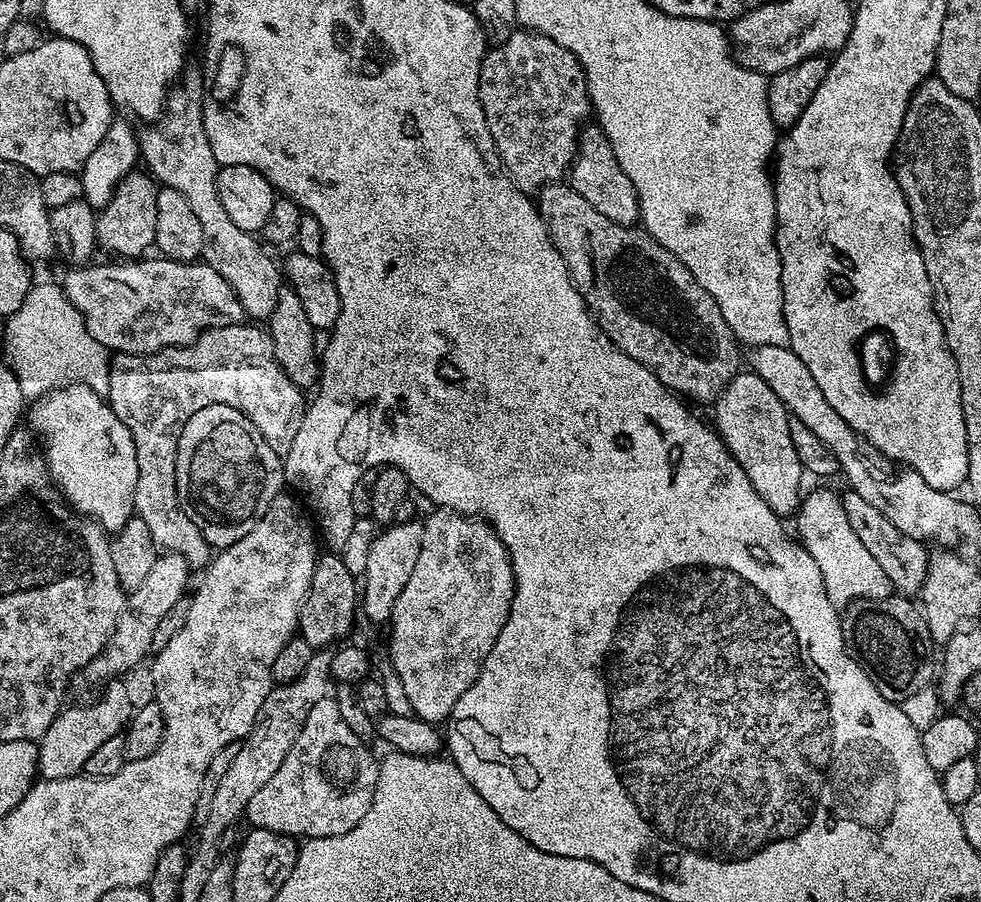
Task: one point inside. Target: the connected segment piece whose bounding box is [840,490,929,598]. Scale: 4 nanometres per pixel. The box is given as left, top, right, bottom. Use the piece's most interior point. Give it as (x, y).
(904, 560)

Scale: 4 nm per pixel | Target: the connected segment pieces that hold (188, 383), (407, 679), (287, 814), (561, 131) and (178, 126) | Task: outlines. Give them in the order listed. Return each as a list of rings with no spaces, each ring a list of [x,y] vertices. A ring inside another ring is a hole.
[[[252,322],[223,324],[217,328],[205,328],[192,344],[183,344],[177,348],[163,348],[149,356],[131,356],[125,352],[111,357],[110,386],[106,393],[108,405],[118,414],[118,418],[130,430],[134,438],[134,450],[138,454],[138,486],[134,490],[135,515],[146,522],[150,529],[150,538],[154,538],[157,549],[178,554],[187,562],[189,569],[203,570],[210,563],[210,549],[202,530],[186,518],[180,505],[176,489],[176,443],[182,434],[182,426],[198,410],[211,404],[234,406],[258,426],[262,438],[270,442],[270,450],[283,458],[290,450],[294,437],[298,435],[298,426],[302,426],[306,407],[305,393],[290,378],[274,354],[274,342],[263,327]]]
[[[436,508],[429,514],[428,520],[423,521],[424,533],[422,534],[422,550],[418,554],[418,562],[414,562],[414,574],[410,574],[410,582],[402,590],[398,602],[394,602],[390,629],[392,628],[392,637],[388,640],[388,652],[392,655],[392,668],[400,675],[400,688],[404,691],[404,696],[408,699],[411,711],[419,720],[425,720],[427,724],[436,726],[441,722],[439,720],[448,720],[452,715],[454,706],[466,690],[480,676],[482,666],[494,646],[498,642],[498,634],[502,634],[502,626],[506,626],[506,618],[510,614],[512,599],[516,593],[516,583],[512,573],[512,563],[508,557],[506,546],[502,538],[488,525],[487,520],[480,519],[479,516],[464,516],[460,512],[452,512],[449,508]]]
[[[335,698],[318,702],[310,710],[285,761],[262,790],[250,800],[246,811],[246,820],[249,820],[247,823],[254,828],[274,830],[293,838],[326,838],[354,830],[354,826],[358,826],[358,822],[366,818],[366,810],[370,810],[380,769],[377,757],[372,757],[364,748],[367,748],[365,741],[359,740],[354,730],[350,730],[350,726],[342,722],[342,714],[338,714],[338,702]]]
[[[518,30],[506,38],[506,42],[489,47],[484,53],[484,60],[480,64],[480,105],[482,114],[486,114],[486,126],[490,126],[490,134],[494,138],[494,146],[500,155],[500,163],[509,178],[518,186],[518,190],[529,194],[539,193],[540,189],[548,184],[554,184],[563,181],[569,175],[572,160],[576,157],[576,142],[581,128],[585,127],[587,118],[592,112],[592,99],[588,96],[588,83],[584,77],[582,66],[578,58],[566,46],[558,46],[554,38],[546,38],[546,34],[535,30]]]
[[[185,67],[178,83],[164,101],[163,112],[155,122],[145,127],[148,128],[145,132],[139,133],[140,154],[143,163],[148,163],[147,171],[163,187],[178,190],[185,195],[186,202],[190,202],[198,223],[202,225],[200,256],[203,263],[218,270],[218,274],[230,282],[238,302],[244,307],[245,317],[264,322],[271,317],[278,302],[282,272],[278,264],[268,257],[269,249],[253,233],[234,226],[230,214],[226,214],[222,206],[222,198],[218,198],[218,165],[214,150],[210,150],[210,138],[206,138],[204,125],[204,89],[203,71],[199,67]]]

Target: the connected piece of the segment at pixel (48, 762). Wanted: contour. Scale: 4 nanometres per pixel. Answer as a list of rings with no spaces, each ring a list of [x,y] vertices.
[[[108,682],[103,685],[104,693],[93,704],[80,704],[77,708],[65,707],[50,722],[50,730],[42,734],[36,750],[36,770],[43,779],[57,780],[81,775],[86,762],[94,750],[110,738],[121,735],[132,718],[134,703],[124,682]]]

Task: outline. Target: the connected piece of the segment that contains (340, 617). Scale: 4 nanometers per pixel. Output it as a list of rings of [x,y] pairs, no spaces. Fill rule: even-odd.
[[[321,555],[314,566],[314,574],[310,578],[308,597],[300,608],[298,634],[314,649],[327,649],[337,642],[343,641],[352,628],[356,616],[358,620],[358,580],[346,570],[339,555]]]

